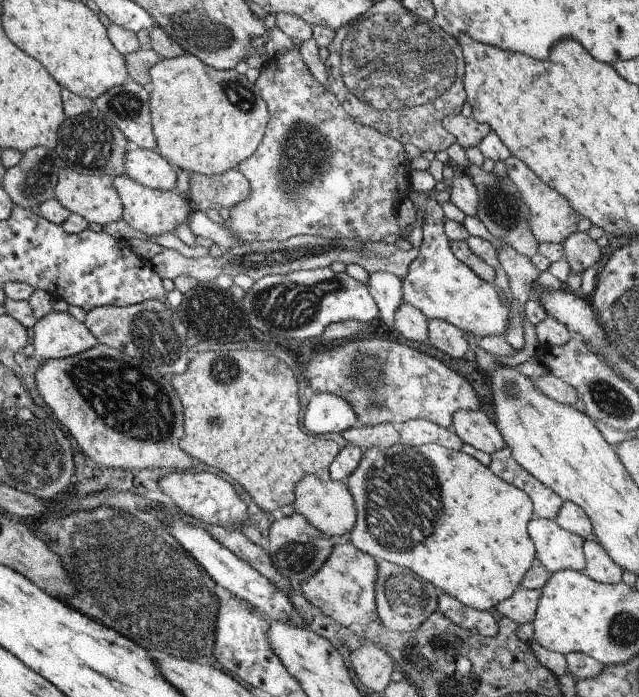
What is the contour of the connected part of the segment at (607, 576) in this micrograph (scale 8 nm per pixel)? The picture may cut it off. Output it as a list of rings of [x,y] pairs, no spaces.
[[[585,539],[583,551],[587,560],[584,573],[590,578],[610,584],[622,581],[623,568],[610,558],[608,551],[599,542]]]

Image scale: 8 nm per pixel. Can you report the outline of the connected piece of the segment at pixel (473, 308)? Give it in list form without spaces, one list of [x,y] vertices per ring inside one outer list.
[[[412,190],[409,195],[416,209],[419,209],[426,218],[423,220],[423,244],[419,249],[419,256],[412,262],[409,273],[403,282],[403,300],[420,310],[427,319],[445,320],[452,323],[456,328],[463,330],[466,335],[472,334],[478,340],[484,337],[504,336],[511,322],[510,302],[504,303],[493,283],[482,280],[469,266],[454,256],[450,246],[450,240],[444,233],[444,218],[442,204],[451,198],[450,190],[417,193]]]

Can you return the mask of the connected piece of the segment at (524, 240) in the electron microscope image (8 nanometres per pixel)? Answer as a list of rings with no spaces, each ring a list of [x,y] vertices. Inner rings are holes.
[[[469,165],[464,169],[466,174],[472,174],[471,181],[476,187],[479,196],[479,205],[476,217],[484,223],[484,226],[497,238],[506,245],[511,246],[516,252],[527,256],[531,259],[539,252],[539,243],[534,233],[531,231],[529,218],[529,208],[521,197],[518,187],[510,180],[508,175],[498,177],[496,174],[486,172],[482,167]]]

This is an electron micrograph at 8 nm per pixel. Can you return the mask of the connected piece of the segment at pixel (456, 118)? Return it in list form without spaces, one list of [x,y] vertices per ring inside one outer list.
[[[458,113],[444,117],[443,127],[454,137],[462,148],[472,148],[491,131],[488,123],[479,123],[473,116],[466,117]]]

